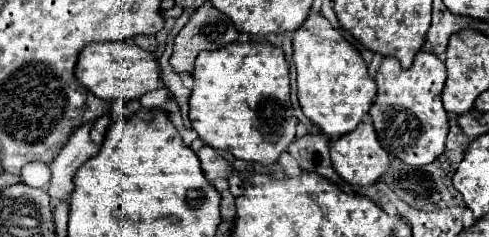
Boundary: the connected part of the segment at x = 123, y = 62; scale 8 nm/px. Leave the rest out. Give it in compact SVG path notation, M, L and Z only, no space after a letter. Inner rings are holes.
M128 41L88 43L78 55L74 75L90 93L94 93L98 99L104 101L116 101L116 99L132 101L148 91L154 91L160 83L158 63L154 53L144 51Z

